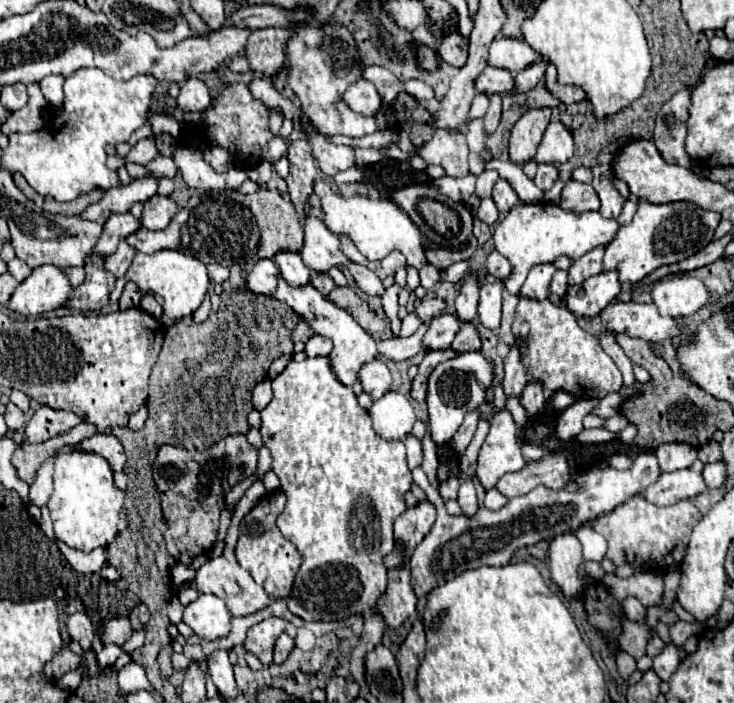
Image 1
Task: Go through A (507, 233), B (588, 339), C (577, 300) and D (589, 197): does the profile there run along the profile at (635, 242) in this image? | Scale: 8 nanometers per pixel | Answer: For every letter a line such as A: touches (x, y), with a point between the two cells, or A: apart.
A: touches (613, 237)
B: apart
C: touches (617, 275)
D: apart

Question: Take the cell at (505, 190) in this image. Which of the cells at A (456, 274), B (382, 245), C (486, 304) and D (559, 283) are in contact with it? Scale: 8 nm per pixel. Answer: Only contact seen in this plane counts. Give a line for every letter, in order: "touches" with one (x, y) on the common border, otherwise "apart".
A: apart
B: apart
C: apart
D: apart

